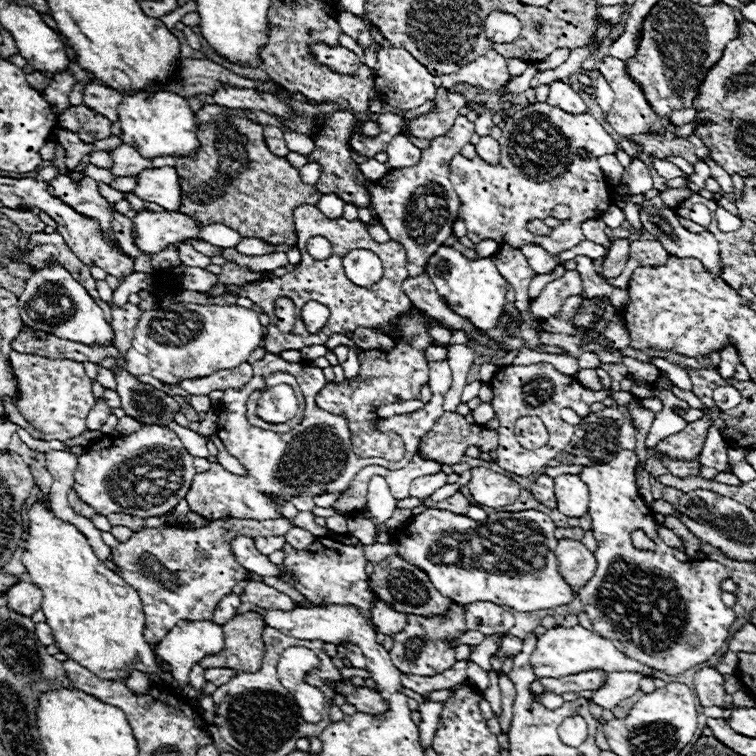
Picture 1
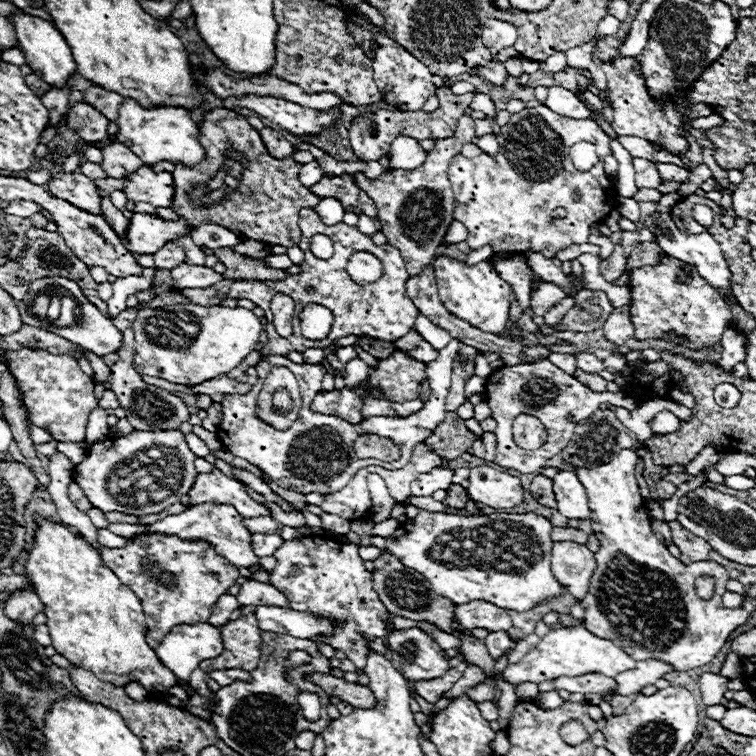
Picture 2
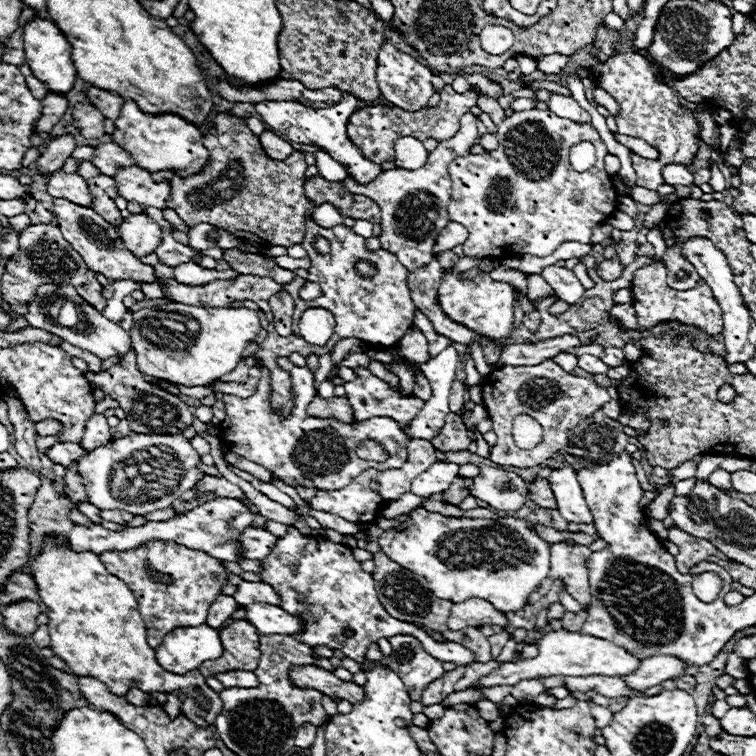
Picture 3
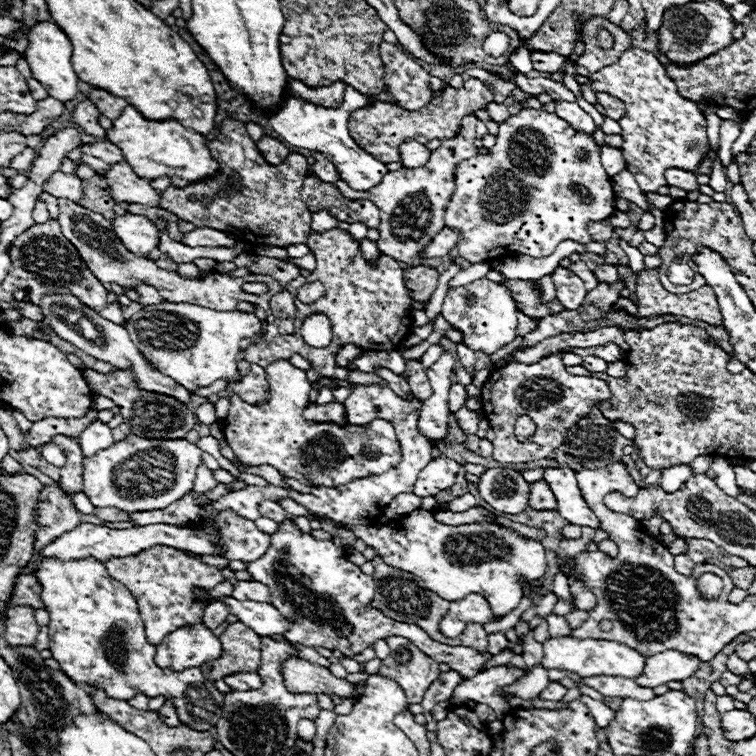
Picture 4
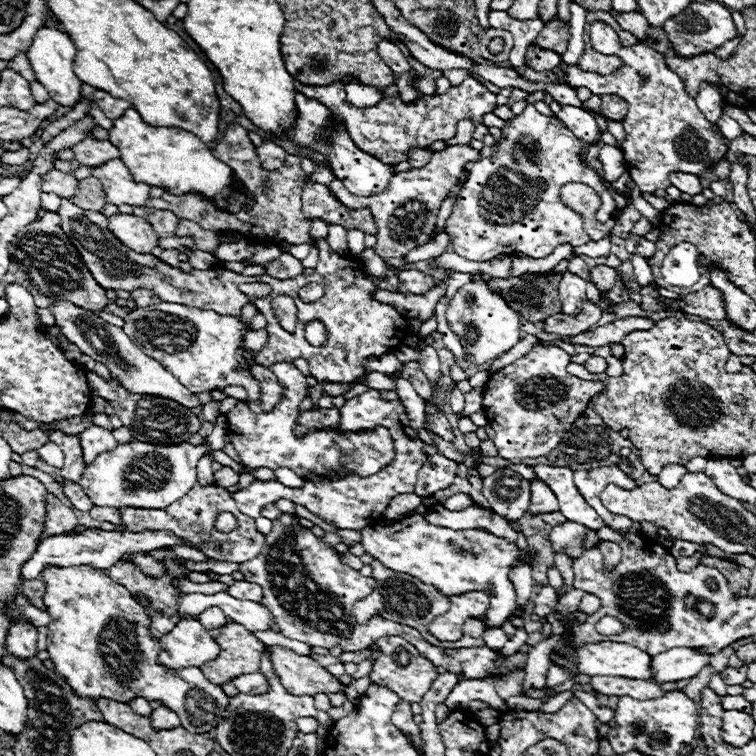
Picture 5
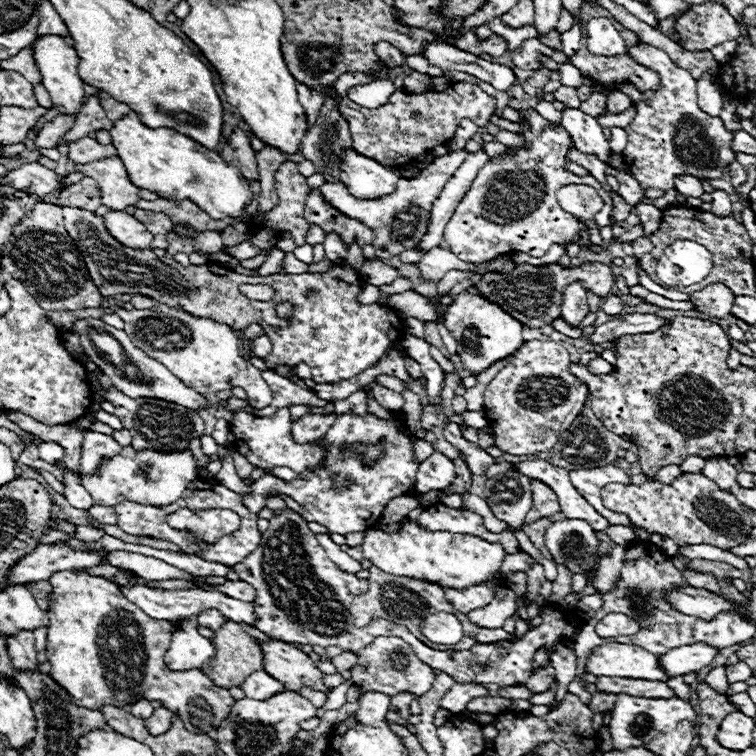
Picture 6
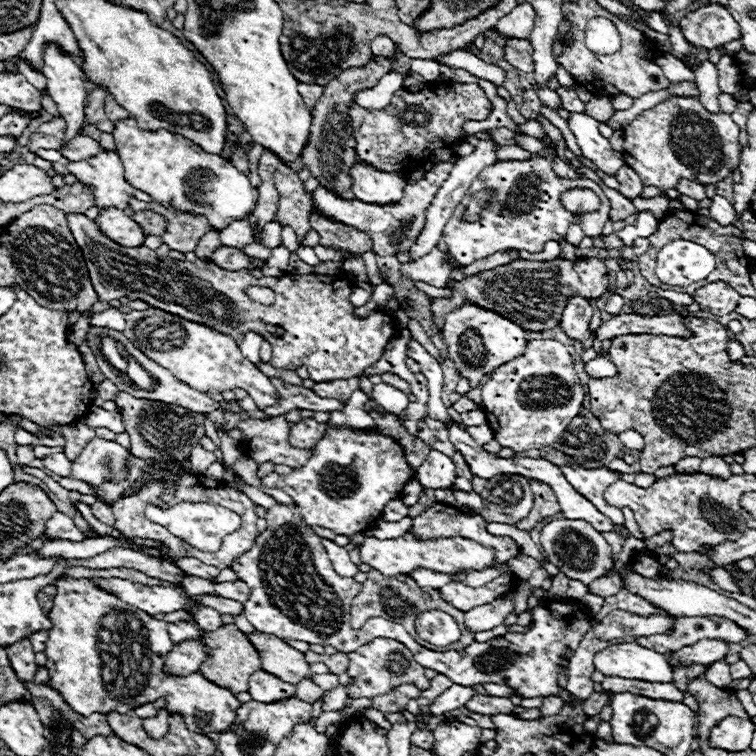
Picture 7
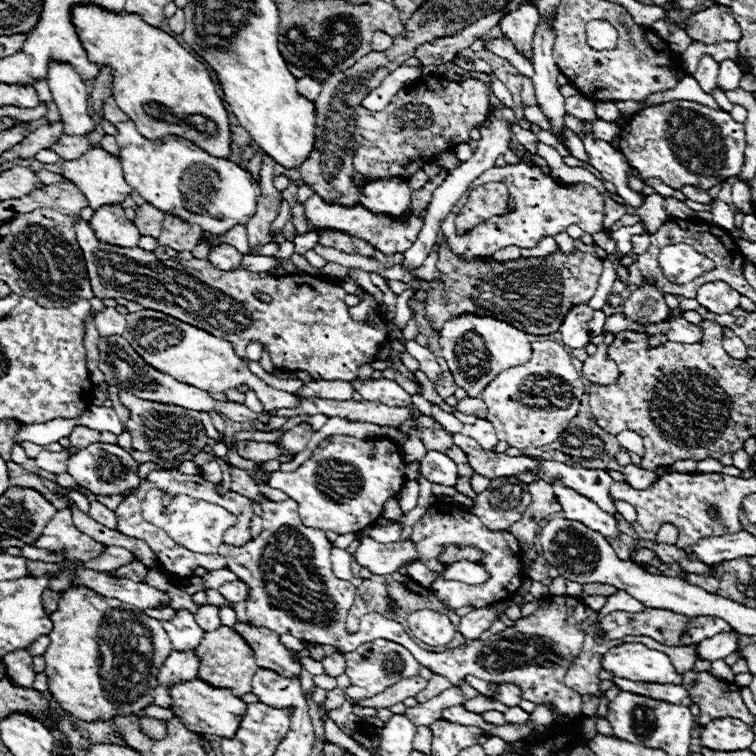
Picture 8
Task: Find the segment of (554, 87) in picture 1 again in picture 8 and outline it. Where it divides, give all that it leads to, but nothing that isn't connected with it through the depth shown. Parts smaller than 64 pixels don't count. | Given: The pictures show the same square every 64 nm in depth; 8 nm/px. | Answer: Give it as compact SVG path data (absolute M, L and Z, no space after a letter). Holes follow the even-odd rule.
M592 136L582 138L586 152L592 160L592 166L602 174L604 180L612 182L616 188L616 194L632 208L638 208L644 204L644 194L642 192L634 192L628 186L628 162L624 160L624 156L620 152L616 152L608 142L598 142Z

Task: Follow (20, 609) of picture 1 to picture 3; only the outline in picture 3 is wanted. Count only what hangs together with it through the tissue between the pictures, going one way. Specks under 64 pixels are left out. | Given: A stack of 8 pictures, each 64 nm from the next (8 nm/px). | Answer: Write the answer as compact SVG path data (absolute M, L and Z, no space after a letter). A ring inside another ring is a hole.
M16 602L8 604L4 608L4 624L10 632L18 636L32 636L38 628L36 616L44 610L44 606L38 606L34 602Z

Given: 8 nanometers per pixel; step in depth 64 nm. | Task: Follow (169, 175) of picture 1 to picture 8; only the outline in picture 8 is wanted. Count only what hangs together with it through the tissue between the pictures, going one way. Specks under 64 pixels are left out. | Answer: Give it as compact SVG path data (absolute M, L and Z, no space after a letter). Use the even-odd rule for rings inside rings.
M92 148L88 152L84 152L84 156L80 156L76 160L66 160L60 168L62 168L62 176L68 182L78 186L78 190L86 196L90 208L94 208L94 210L100 208L100 204L120 204L128 194L132 194L132 188L124 180L120 160L110 156L102 148Z

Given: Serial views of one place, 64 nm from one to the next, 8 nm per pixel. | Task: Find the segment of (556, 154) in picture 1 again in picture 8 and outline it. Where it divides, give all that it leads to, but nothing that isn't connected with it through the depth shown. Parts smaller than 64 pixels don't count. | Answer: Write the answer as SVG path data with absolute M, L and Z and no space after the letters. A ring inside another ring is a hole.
M526 164L504 166L504 168L488 168L486 172L482 172L482 174L470 184L470 188L472 188L472 186L474 186L474 188L480 186L480 178L496 178L498 182L504 182L504 184L508 186L510 194L512 194L512 200L514 200L514 204L516 204L516 212L512 212L512 214L508 214L508 216L500 216L498 220L488 220L488 222L484 222L484 224L478 224L478 226L476 226L476 234L459 236L456 228L454 228L454 218L456 218L458 212L460 212L460 208L462 208L464 202L466 202L466 196L468 196L468 194L464 194L464 196L460 198L460 202L452 208L452 212L446 216L446 220L442 222L443 236L452 248L452 251L462 256L462 258L473 258L477 256L490 256L490 254L494 254L496 250L502 250L502 248L506 248L506 246L534 248L542 236L554 236L554 234L558 234L558 232L564 232L570 224L578 224L578 226L580 226L584 232L588 232L588 234L600 232L602 220L604 220L604 200L602 200L602 196L596 192L596 188L592 188L592 186L588 186L588 184L576 184L576 186L572 186L572 188L564 188L560 182L554 182L554 178L546 176L548 172L550 172L548 168L540 168L540 166L528 168Z

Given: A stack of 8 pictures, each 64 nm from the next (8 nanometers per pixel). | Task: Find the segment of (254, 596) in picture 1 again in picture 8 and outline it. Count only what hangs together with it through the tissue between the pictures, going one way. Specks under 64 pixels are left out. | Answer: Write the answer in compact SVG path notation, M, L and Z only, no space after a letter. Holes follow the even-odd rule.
M234 580L234 582L226 582L226 584L222 584L222 586L218 588L218 592L220 592L226 600L230 600L230 602L240 602L240 600L244 600L244 598L248 596L246 584L240 582L240 580Z

